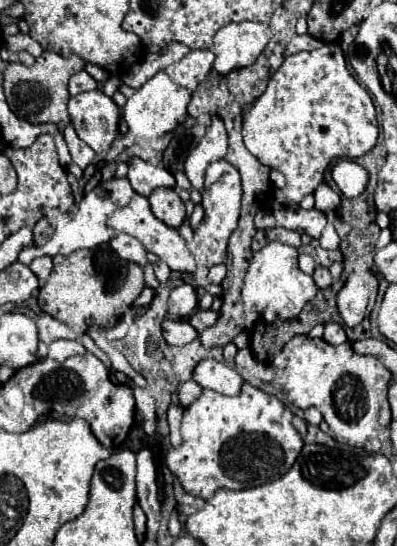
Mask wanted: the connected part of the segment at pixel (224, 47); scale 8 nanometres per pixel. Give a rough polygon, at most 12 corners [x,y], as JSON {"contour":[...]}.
{"contour":[[229,23],[215,33],[215,71],[249,67],[269,43],[267,23]]}

